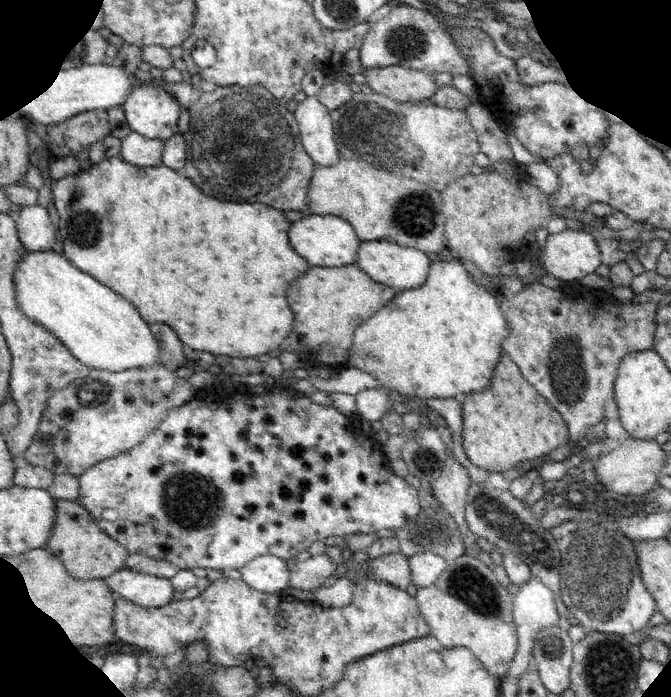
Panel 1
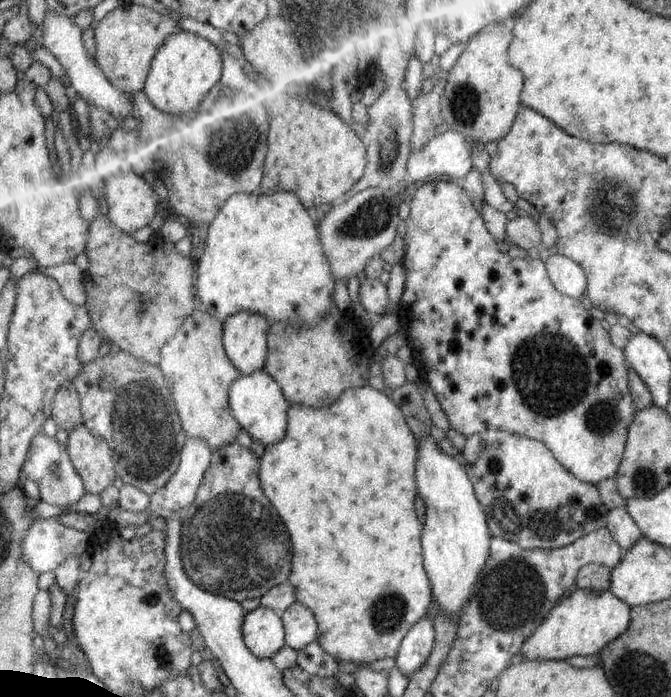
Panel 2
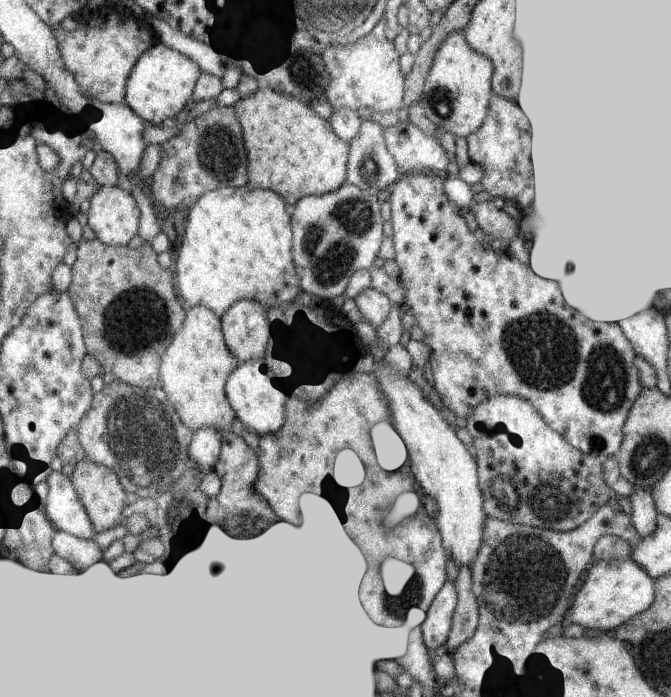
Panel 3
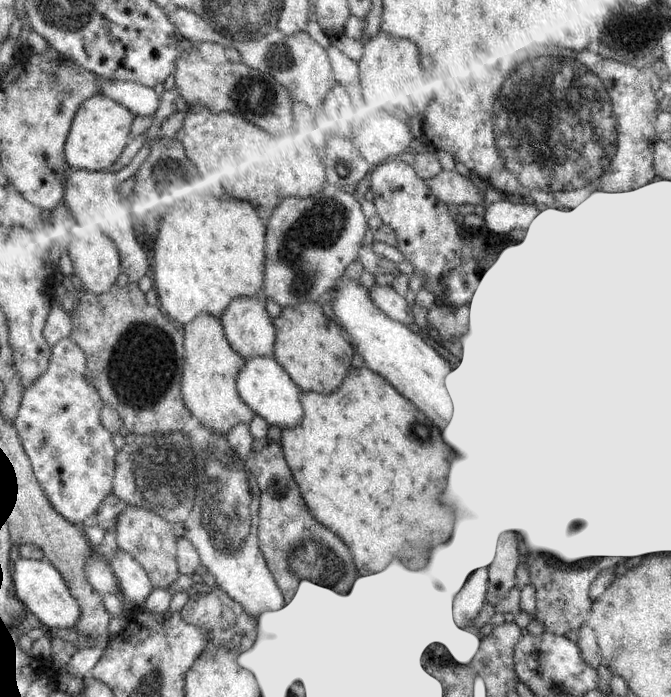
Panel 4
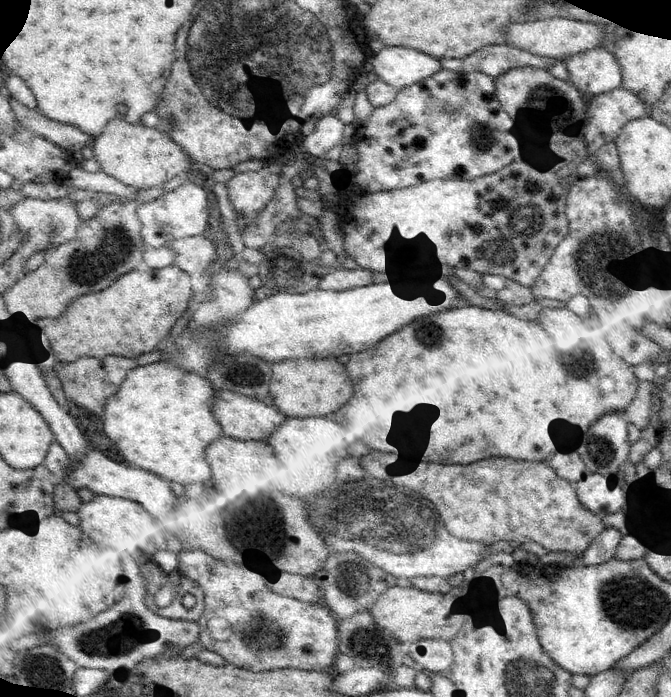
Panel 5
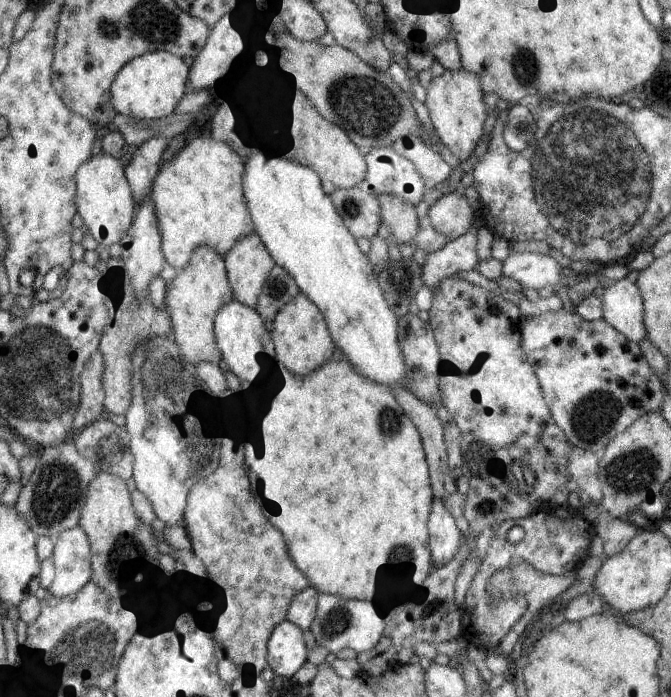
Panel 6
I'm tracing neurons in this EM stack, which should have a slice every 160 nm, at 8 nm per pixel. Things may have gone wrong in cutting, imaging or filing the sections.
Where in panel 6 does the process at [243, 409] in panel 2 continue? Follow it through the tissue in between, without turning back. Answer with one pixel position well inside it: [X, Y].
[246, 345]

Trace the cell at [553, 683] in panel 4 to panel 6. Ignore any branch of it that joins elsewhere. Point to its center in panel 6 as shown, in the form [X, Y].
[446, 687]

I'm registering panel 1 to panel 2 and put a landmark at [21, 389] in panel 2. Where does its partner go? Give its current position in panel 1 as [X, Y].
[485, 61]

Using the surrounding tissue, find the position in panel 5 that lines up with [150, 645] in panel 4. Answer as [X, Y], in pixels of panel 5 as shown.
[488, 670]

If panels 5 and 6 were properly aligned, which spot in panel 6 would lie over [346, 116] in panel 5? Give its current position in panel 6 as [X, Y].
[564, 282]

